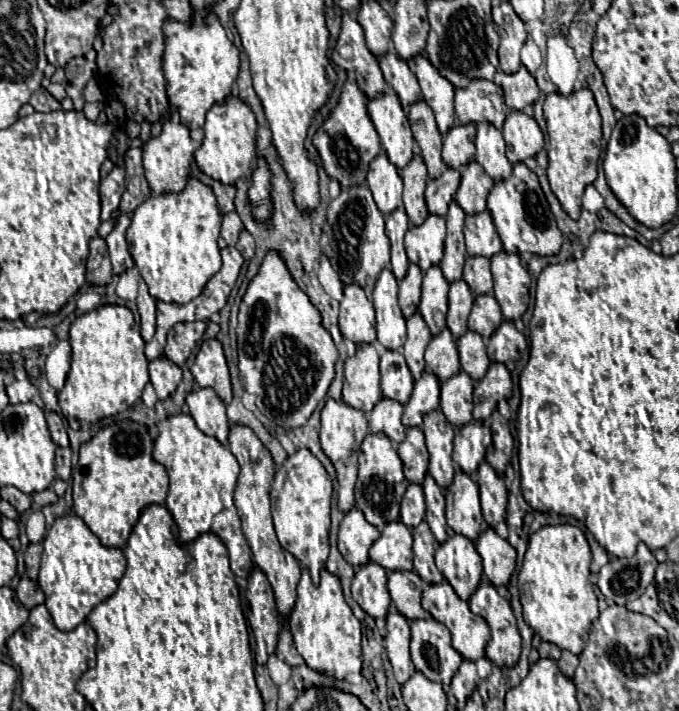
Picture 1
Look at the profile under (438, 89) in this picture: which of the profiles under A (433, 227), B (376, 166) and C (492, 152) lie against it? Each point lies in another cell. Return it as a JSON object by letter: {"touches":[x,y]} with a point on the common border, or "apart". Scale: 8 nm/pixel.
{"A":"apart","B":"apart","C":"apart"}

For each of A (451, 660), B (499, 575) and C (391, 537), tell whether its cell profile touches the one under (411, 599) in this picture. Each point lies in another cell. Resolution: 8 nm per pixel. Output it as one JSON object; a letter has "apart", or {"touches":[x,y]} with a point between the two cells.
{"A":{"touches":[420,618]},"B":"apart","C":{"touches":[401,569]}}

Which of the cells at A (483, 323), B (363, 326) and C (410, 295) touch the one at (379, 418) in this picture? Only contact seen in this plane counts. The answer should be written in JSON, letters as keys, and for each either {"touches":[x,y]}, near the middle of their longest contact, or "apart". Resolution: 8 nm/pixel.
{"A":"apart","B":"apart","C":"apart"}

